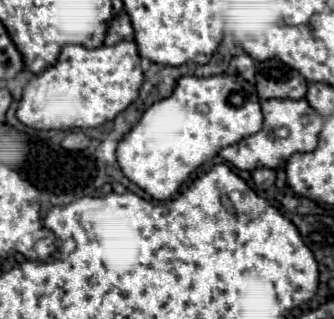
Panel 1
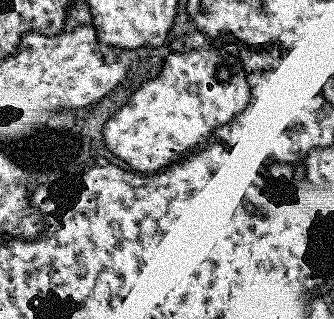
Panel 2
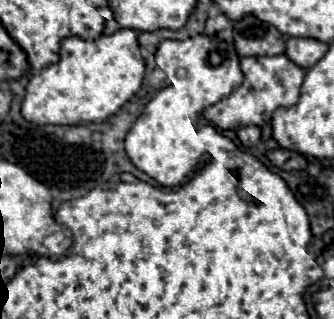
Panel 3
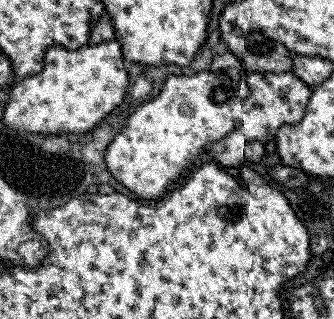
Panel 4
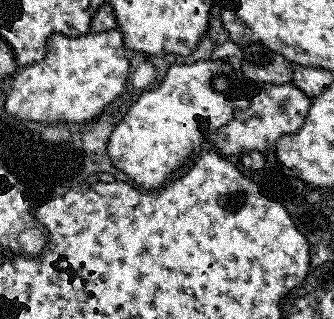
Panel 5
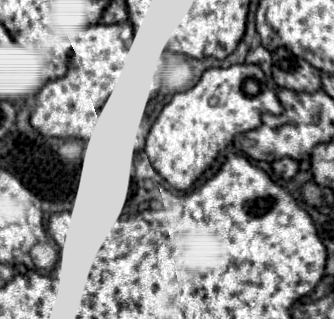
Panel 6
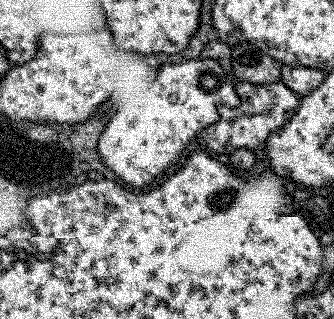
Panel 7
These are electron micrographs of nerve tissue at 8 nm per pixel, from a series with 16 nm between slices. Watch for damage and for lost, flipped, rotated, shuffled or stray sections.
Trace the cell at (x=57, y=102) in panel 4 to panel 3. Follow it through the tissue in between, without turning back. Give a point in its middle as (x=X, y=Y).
(x=93, y=79)

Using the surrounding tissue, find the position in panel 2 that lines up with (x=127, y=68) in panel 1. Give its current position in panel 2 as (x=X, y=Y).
(x=86, y=54)

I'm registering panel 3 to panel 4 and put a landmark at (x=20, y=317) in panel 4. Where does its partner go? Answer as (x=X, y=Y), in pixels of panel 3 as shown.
(x=47, y=309)

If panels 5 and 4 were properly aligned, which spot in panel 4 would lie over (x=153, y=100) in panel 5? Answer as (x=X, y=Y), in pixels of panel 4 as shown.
(x=152, y=111)

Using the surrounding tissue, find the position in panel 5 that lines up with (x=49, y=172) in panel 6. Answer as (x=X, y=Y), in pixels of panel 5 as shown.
(x=33, y=157)

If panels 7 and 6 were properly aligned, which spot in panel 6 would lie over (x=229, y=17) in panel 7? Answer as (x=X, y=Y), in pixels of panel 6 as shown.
(x=270, y=22)

